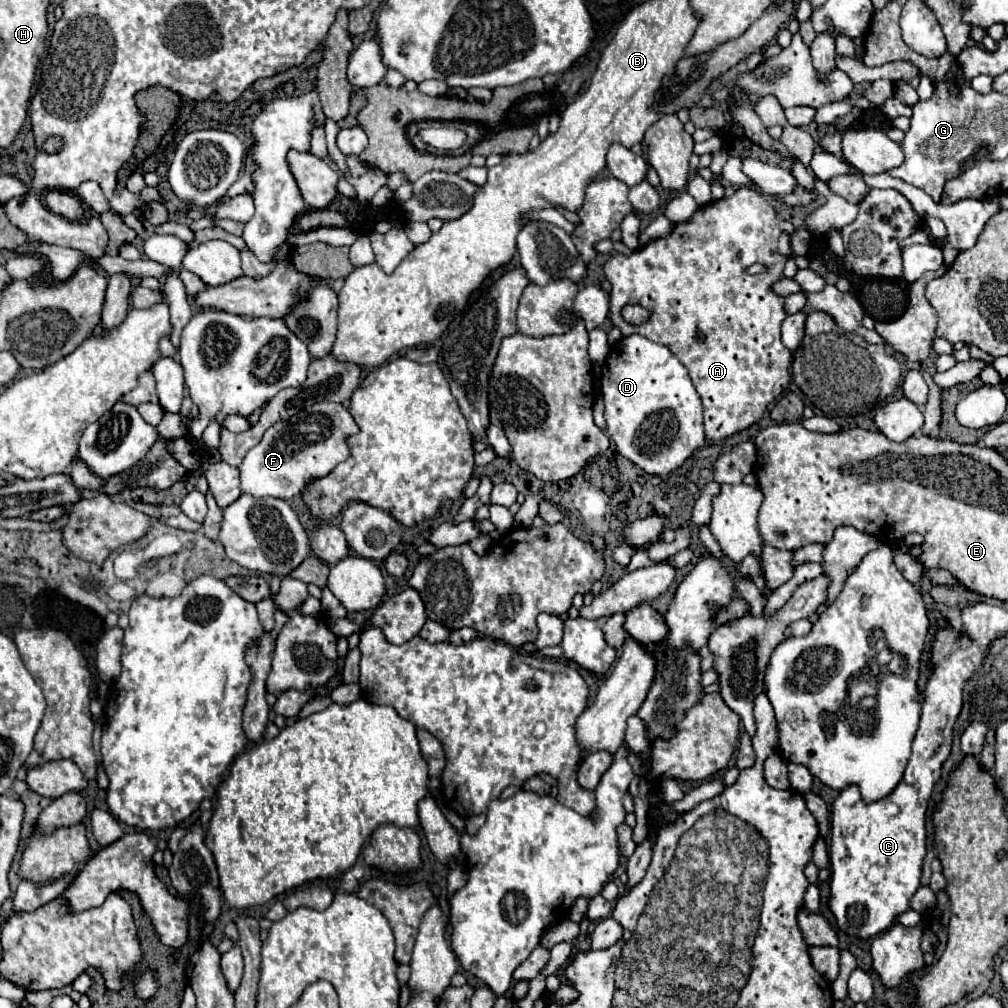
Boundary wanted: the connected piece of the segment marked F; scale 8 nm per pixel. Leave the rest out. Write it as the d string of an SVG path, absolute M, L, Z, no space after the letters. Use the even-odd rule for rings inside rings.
M318 402L310 406L296 424L292 424L292 418L280 420L270 426L264 432L264 438L244 456L240 464L240 488L244 494L250 494L254 498L272 496L290 500L294 496L300 496L312 480L324 478L350 456L346 438L358 432L360 426L354 422L348 408L336 402ZM292 434L298 440L294 444L294 450Z

